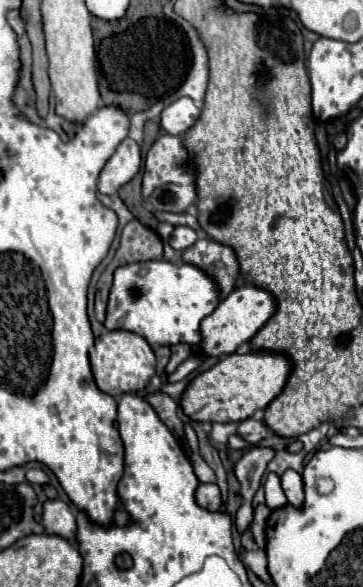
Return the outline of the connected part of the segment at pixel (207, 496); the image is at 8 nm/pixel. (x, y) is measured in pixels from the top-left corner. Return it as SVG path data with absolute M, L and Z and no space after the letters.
M202 483L196 491L196 503L202 507L202 509L208 509L208 511L218 511L220 505L222 505L222 499L220 499L220 489L216 483Z

